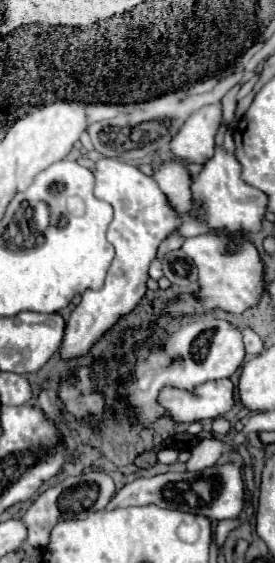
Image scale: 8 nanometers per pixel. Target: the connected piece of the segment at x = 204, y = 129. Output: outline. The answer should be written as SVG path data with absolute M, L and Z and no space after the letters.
M210 104L194 112L170 142L174 156L186 164L204 164L214 154L214 136L220 126L220 118L220 104Z

